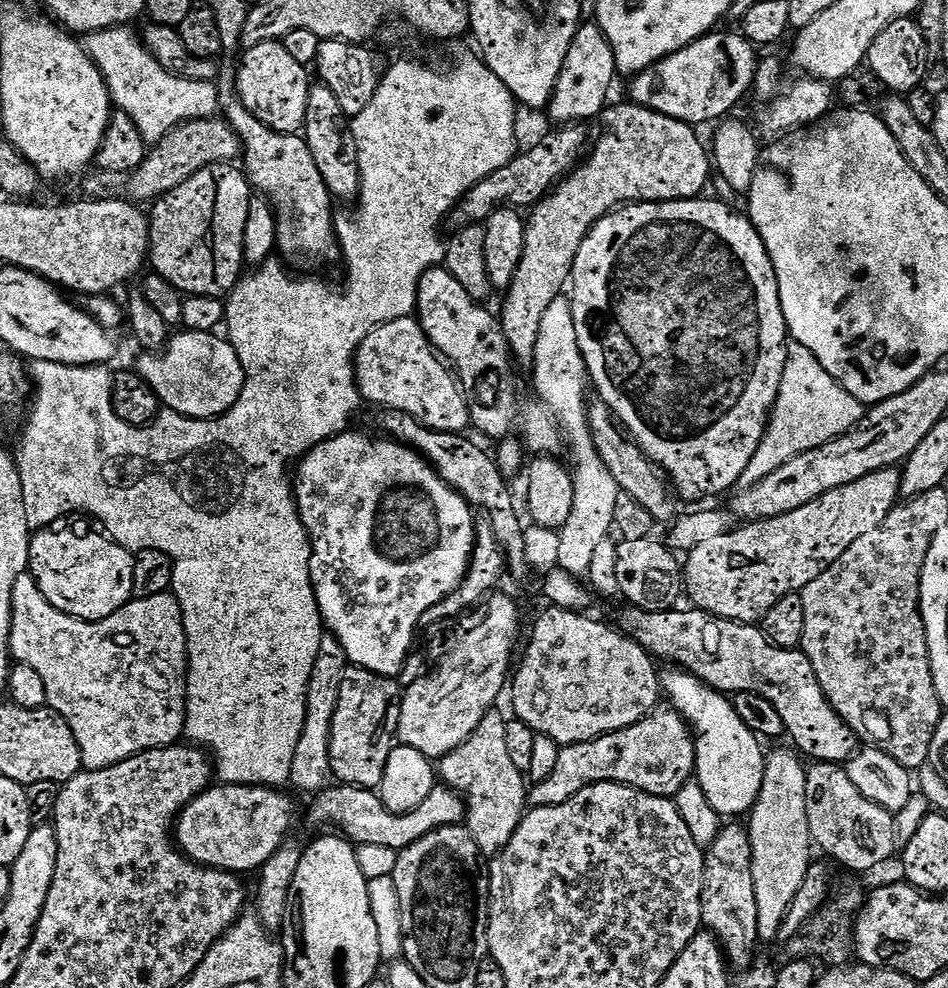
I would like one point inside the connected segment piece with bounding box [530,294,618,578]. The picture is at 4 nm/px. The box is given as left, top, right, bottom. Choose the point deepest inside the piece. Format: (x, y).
(558, 373)

